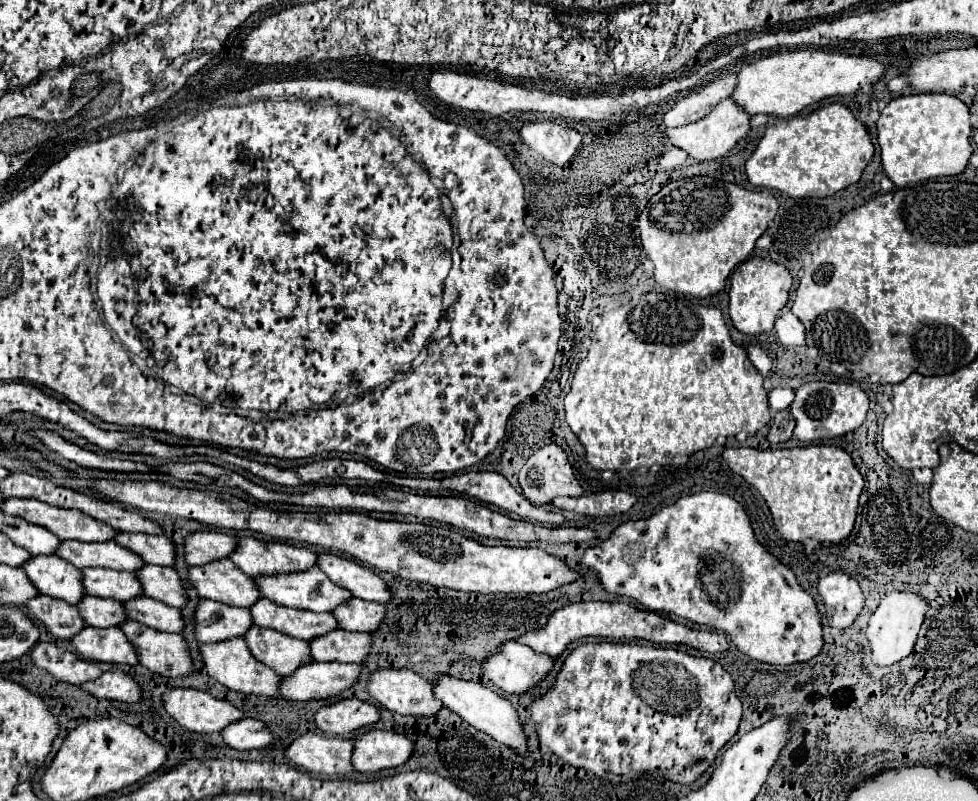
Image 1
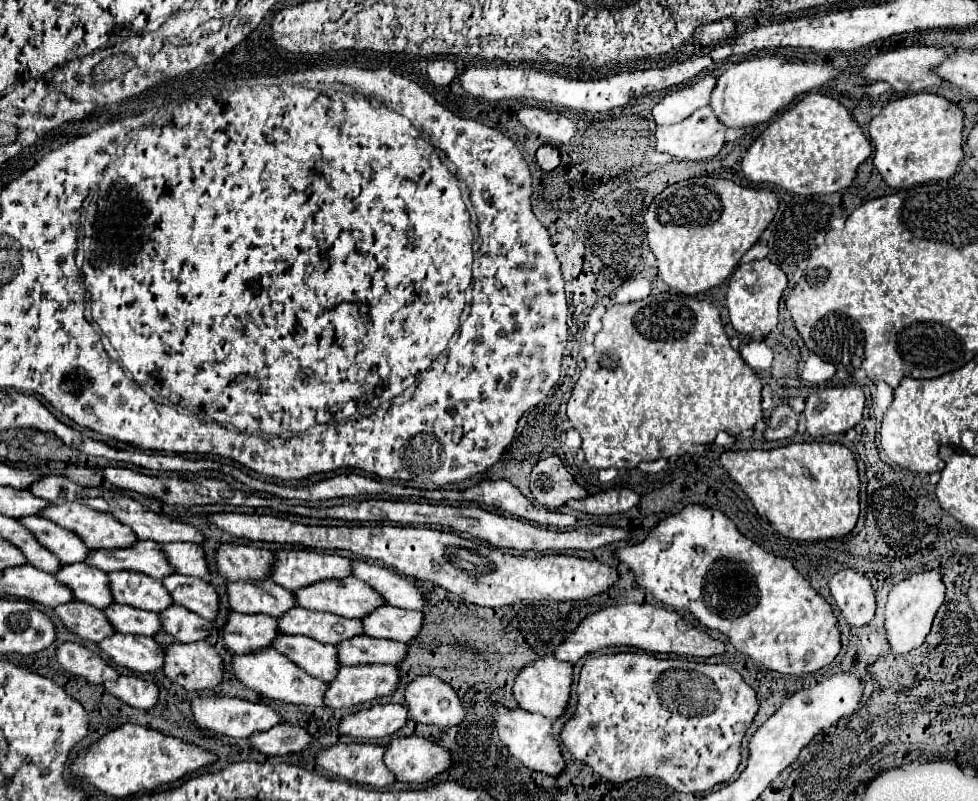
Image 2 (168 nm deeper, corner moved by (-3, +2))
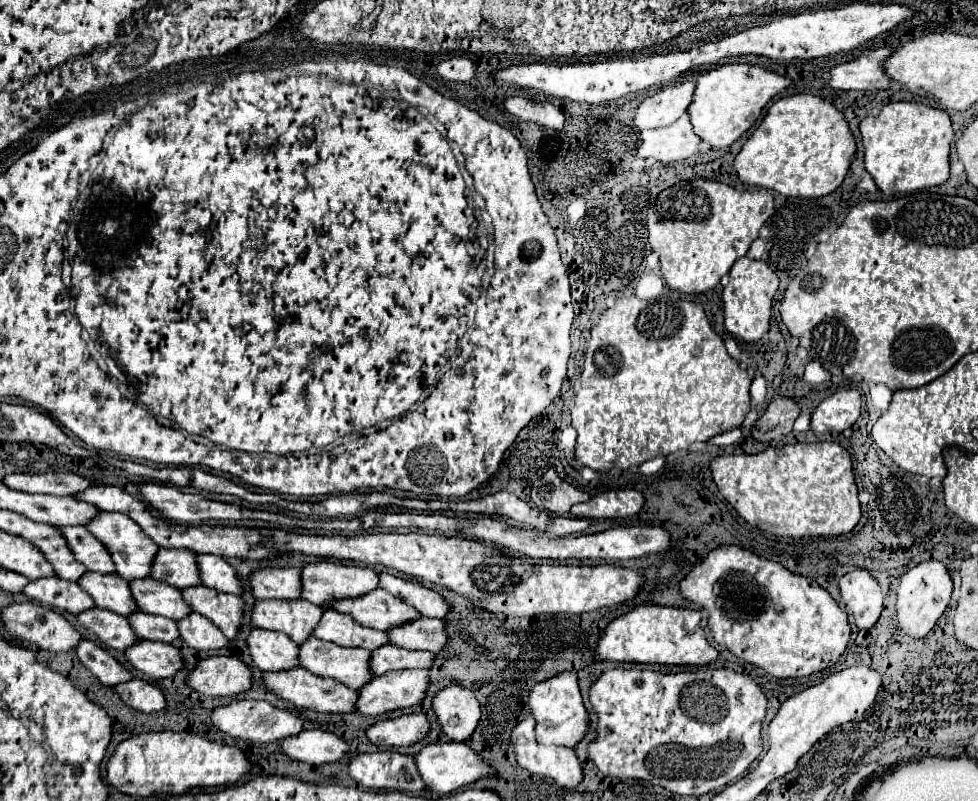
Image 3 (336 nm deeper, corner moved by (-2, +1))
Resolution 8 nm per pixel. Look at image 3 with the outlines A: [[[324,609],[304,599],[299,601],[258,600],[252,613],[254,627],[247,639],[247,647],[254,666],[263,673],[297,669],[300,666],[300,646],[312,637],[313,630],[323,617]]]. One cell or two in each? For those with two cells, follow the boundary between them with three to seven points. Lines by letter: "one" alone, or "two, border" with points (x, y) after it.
A: two, border (254, 627), (284, 633), (299, 647)

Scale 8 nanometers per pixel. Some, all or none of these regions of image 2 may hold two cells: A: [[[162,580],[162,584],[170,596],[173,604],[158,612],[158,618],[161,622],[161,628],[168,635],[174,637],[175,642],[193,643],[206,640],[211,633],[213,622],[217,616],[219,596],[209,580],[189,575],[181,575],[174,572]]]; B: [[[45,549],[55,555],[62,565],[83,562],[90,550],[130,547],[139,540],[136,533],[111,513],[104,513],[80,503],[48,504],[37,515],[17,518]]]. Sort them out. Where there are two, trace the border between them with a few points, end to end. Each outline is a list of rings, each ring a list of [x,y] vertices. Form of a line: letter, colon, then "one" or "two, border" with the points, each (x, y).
A: two, border (173, 603), (181, 604), (212, 622)
B: two, border (37, 515), (43, 516), (55, 524), (71, 530), (91, 549)

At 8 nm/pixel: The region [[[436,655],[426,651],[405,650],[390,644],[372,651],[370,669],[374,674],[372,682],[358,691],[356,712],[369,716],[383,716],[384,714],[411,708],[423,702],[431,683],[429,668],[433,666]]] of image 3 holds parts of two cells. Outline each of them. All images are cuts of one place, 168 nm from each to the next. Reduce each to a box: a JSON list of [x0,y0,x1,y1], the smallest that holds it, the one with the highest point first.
[[370,644,436,676],[356,669,430,717]]

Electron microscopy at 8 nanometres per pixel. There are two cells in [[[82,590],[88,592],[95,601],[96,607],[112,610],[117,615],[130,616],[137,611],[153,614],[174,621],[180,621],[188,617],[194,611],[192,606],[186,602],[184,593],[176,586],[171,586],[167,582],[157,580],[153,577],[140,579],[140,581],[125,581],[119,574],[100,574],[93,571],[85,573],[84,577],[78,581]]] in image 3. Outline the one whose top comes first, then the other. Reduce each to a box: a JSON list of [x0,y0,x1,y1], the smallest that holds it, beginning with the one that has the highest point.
[[78,573,137,616],[130,577,194,621]]

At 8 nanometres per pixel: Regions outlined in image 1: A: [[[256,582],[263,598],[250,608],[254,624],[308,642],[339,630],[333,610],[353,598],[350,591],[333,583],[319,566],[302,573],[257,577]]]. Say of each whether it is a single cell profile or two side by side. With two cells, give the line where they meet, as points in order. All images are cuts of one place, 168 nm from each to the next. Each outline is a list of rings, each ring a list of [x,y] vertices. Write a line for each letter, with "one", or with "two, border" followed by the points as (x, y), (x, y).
A: two, border (263, 598), (266, 597), (283, 606), (308, 609), (315, 612), (332, 612)

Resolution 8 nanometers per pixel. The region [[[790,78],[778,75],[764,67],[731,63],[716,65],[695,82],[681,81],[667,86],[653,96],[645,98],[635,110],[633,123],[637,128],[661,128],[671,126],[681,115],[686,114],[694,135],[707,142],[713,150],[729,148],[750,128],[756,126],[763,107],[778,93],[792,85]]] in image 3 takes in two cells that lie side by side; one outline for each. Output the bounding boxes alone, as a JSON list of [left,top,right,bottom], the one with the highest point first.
[[686,64,792,150],[635,81,695,128]]

